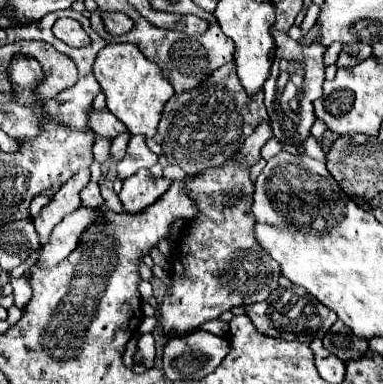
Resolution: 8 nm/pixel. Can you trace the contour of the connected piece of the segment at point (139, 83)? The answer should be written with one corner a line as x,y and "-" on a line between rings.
109,43
105,45
101,51
99,51
99,57
93,65
93,73
101,85
101,89
105,91
107,95
107,109
127,127
127,131
131,135
145,135
145,137
153,137
155,135
155,129
157,129
157,123
161,119
161,113
163,113
163,107
165,103
175,95
173,91
173,85
167,81
165,75
161,75
161,69
149,61
135,43

